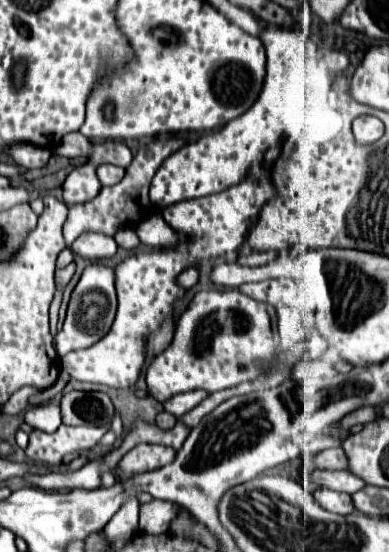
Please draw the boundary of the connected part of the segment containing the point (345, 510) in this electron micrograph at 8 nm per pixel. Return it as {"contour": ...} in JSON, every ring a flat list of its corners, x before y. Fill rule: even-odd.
{"contour":[[317,489,315,491,315,501,331,511,331,513,339,513,339,515,349,515,355,511,355,505,353,505,353,499,351,495,347,493,337,493,337,491,331,491,331,489]]}

